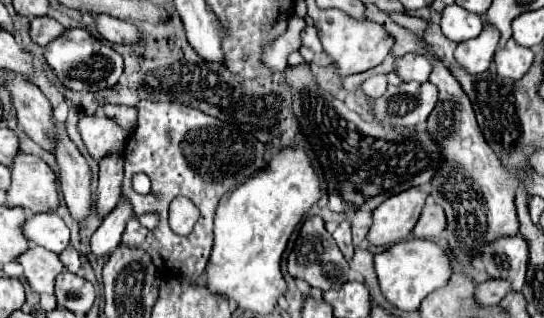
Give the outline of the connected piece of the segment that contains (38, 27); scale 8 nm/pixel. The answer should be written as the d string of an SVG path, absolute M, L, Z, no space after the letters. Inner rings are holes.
M39 16L39 18L33 18L33 20L31 20L29 36L31 36L31 40L33 40L35 44L47 46L47 44L49 44L51 40L55 40L63 30L65 30L65 28L63 28L57 20L53 20L53 18L49 18L49 16Z

